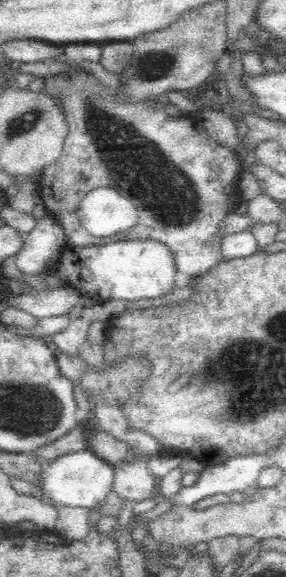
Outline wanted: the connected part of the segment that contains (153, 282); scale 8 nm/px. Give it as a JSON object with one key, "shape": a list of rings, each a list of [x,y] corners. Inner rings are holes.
{"shape":[[[131,236],[99,246],[80,247],[70,245],[61,257],[57,273],[46,276],[51,288],[66,284],[74,289],[87,289],[102,302],[108,300],[152,300],[164,297],[176,289],[177,263],[174,252],[149,236]]]}

